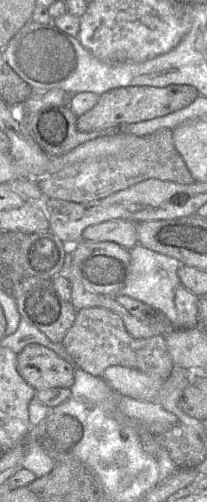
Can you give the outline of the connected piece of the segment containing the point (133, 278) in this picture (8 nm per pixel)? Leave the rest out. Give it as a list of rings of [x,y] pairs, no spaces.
[[[140,244],[130,250],[130,264],[125,286],[121,294],[144,302],[161,310],[177,328],[177,309],[175,306],[175,289],[180,284],[178,269],[183,265],[177,259],[150,250]]]

